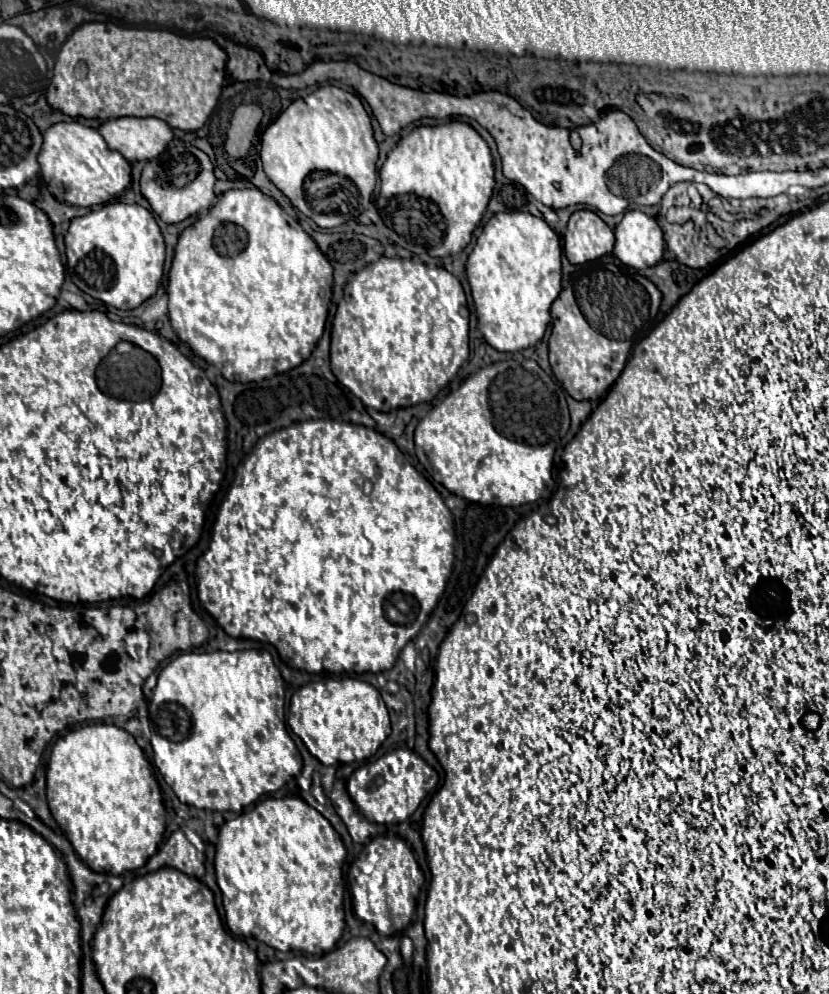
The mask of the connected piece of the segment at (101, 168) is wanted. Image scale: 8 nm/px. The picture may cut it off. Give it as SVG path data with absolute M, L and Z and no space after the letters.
M59 122L43 132L39 166L49 192L57 200L73 206L95 206L107 202L121 196L131 184L131 164L119 152L111 152L97 130L79 122Z

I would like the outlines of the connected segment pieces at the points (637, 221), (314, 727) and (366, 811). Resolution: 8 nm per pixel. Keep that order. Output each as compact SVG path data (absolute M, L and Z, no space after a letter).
M629 210L625 212L623 220L615 226L615 248L613 254L627 266L635 268L635 270L643 270L649 266L655 266L663 260L665 254L665 238L663 238L663 230L659 228L657 220L639 212L639 210Z
M328 678L301 686L291 696L287 724L325 766L338 766L373 756L391 732L389 712L379 690L355 678Z
M393 750L373 763L357 768L347 780L347 792L357 804L359 812L377 824L399 824L405 822L437 784L437 772L413 750Z

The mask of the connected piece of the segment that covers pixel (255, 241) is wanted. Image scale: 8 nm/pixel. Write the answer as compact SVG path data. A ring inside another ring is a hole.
M243 188L243 190L229 190L225 192L219 202L209 210L207 216L199 218L193 226L185 228L179 236L179 242L175 246L175 256L173 256L173 266L169 272L169 286L167 286L167 296L169 296L169 320L173 330L177 332L177 336L189 344L193 348L195 354L199 354L201 358L205 358L209 364L217 366L221 370L221 374L227 380L237 380L237 382L259 382L265 378L271 378L275 374L287 372L295 366L299 366L303 360L307 360L315 348L315 344L319 342L323 328L325 328L325 320L327 320L327 308L331 302L331 288L333 288L333 268L329 264L329 260L321 254L321 250L317 248L317 244L313 242L313 238L301 228L301 226L291 226L285 218L283 218L283 210L279 208L279 204L271 198L265 196L263 192L259 192L257 188ZM223 222L235 222L239 224L247 236L249 236L249 246L245 246L243 250L237 250L235 256L221 256L215 248L213 248L213 232L215 228Z

